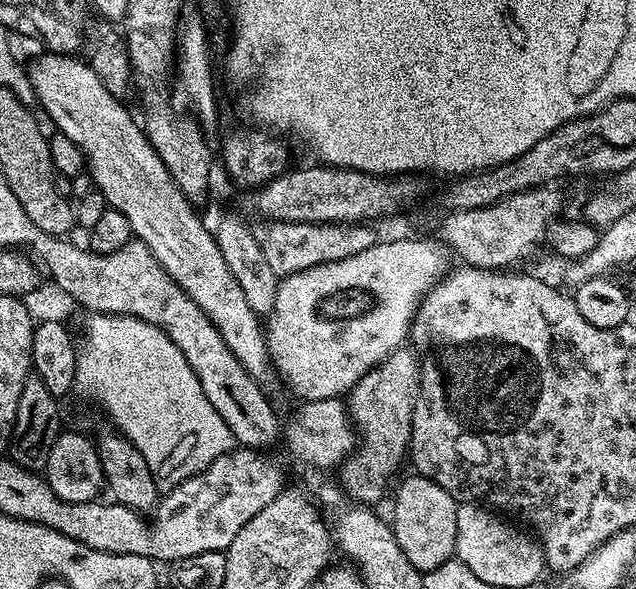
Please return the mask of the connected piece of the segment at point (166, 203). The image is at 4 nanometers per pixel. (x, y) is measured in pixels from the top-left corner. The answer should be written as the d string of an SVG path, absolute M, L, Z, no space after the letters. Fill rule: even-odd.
M44 53L33 63L33 68L28 68L28 75L31 85L34 87L36 102L41 105L42 109L49 114L49 119L54 123L56 130L60 134L71 137L75 145L85 154L87 172L94 178L96 190L103 193L106 204L123 213L127 221L131 221L131 229L134 236L147 245L147 249L163 265L163 269L168 275L191 298L203 313L219 329L223 341L227 341L227 349L239 357L243 369L251 373L258 383L269 385L272 379L275 379L275 368L273 359L269 355L269 346L265 340L265 327L262 320L247 305L247 296L243 293L243 288L239 286L239 281L231 275L231 269L227 269L227 261L223 259L223 253L219 251L219 245L215 238L214 232L205 228L203 220L197 216L198 208L189 202L189 198L179 189L179 185L171 177L167 165L155 153L151 145L148 134L143 130L142 124L133 120L131 112L125 108L126 104L122 100L111 97L99 81L99 77L89 68L88 62L77 59L69 59L65 53Z

